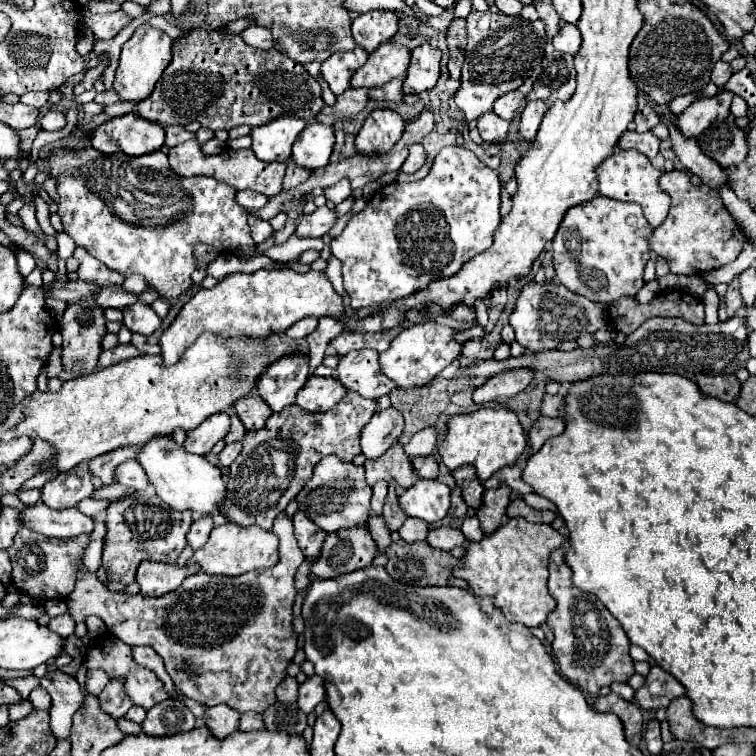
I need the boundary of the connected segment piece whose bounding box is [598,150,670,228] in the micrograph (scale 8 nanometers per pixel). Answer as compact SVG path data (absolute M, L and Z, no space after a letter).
M616 150L610 158L604 160L604 164L600 164L598 170L598 192L602 196L614 198L614 200L630 200L630 202L638 202L644 210L644 218L648 220L648 224L652 228L660 226L666 220L668 208L670 208L670 196L660 188L660 176L662 170L654 168L652 162L636 152L636 150Z

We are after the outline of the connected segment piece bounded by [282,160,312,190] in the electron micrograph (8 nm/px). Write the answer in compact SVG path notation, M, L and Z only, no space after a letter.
M288 160L288 168L286 168L286 176L284 176L284 184L282 184L282 188L288 190L288 188L296 188L296 186L300 186L304 180L308 180L310 174L312 174L312 172L310 172L308 168L302 168L302 166L294 164L292 160Z

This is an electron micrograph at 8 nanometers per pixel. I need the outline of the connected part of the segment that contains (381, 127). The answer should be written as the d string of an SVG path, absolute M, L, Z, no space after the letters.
M374 110L368 114L362 130L356 136L356 152L372 156L384 154L404 134L404 118L394 110Z

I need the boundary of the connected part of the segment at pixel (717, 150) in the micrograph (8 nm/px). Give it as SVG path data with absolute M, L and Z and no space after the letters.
M728 120L728 124L708 128L708 132L698 136L698 144L702 152L716 160L722 168L742 162L748 152L746 134L732 120Z

